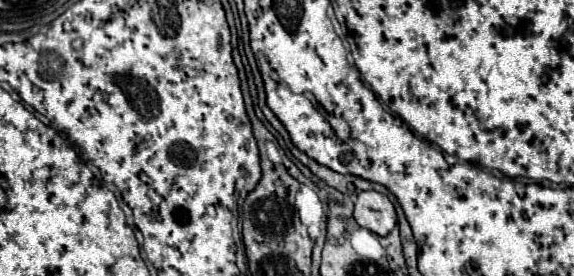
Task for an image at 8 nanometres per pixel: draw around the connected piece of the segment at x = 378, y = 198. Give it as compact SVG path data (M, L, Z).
M368 190L360 192L356 198L354 220L364 230L370 230L378 236L388 236L388 232L396 226L396 210L386 194Z

